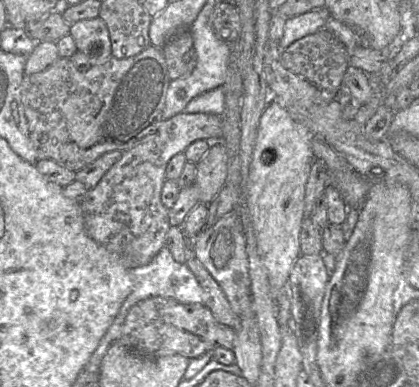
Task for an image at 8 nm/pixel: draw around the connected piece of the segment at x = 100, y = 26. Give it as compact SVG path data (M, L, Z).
M100 17L74 23L69 34L77 50L87 56L91 66L103 64L112 56L109 31Z

